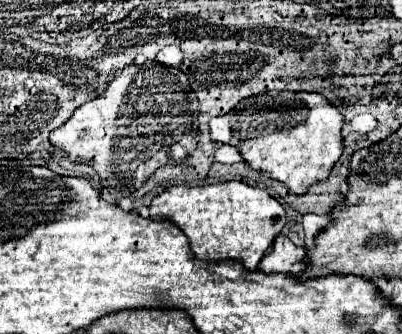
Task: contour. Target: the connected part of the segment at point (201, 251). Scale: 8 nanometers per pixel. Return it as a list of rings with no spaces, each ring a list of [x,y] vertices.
[[[221,182],[207,186],[171,186],[153,198],[153,220],[171,220],[189,238],[191,250],[199,260],[239,260],[247,270],[255,270],[265,250],[281,234],[287,216],[277,198],[269,196],[261,188],[253,188],[245,182]]]

